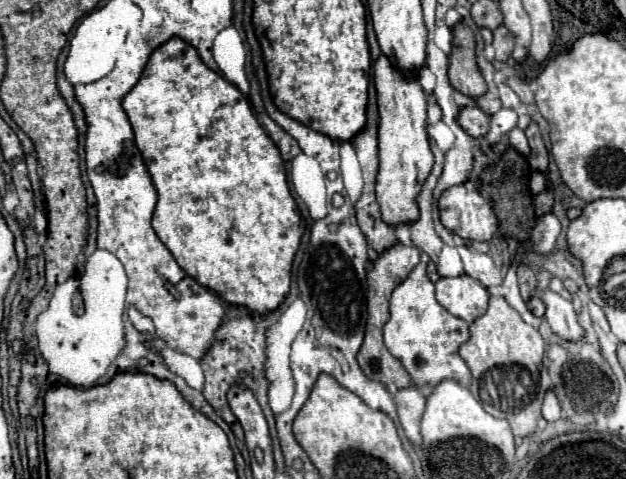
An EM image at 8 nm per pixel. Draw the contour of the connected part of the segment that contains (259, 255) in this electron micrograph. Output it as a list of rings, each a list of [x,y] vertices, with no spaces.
[[[170,38],[166,44],[158,46],[152,52],[138,84],[126,94],[122,108],[124,108],[124,112],[126,112],[126,116],[132,124],[132,130],[134,130],[134,136],[136,136],[136,146],[138,146],[142,158],[144,158],[144,164],[146,164],[146,168],[152,176],[152,182],[156,186],[156,192],[158,192],[158,204],[156,204],[156,210],[154,210],[154,216],[152,216],[152,226],[154,226],[158,238],[174,254],[180,268],[186,274],[190,274],[196,282],[200,282],[202,286],[220,294],[220,298],[224,302],[240,304],[240,306],[246,306],[248,310],[262,310],[262,314],[266,310],[276,310],[290,290],[290,268],[292,268],[292,260],[294,260],[294,254],[298,250],[300,238],[304,234],[304,226],[302,226],[302,218],[298,214],[298,206],[296,206],[296,202],[290,194],[288,182],[286,182],[286,172],[284,172],[280,152],[278,152],[276,144],[268,138],[264,128],[256,122],[256,118],[250,110],[248,98],[232,82],[222,78],[218,72],[210,70],[200,60],[198,52],[188,42],[184,42],[182,38]]]

